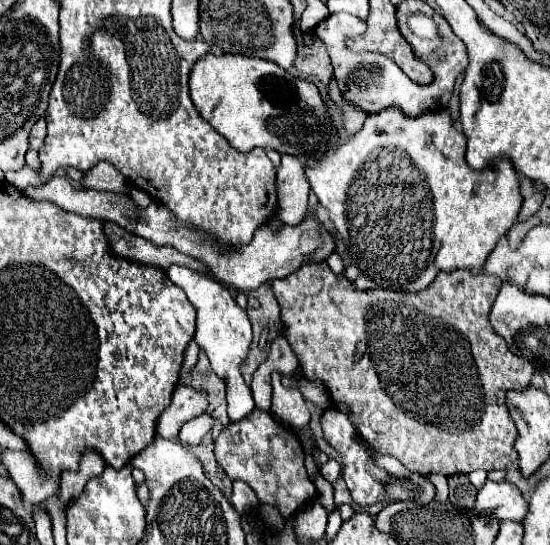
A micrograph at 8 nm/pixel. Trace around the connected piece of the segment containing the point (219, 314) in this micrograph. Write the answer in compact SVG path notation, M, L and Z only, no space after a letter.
M171 266L167 270L167 276L171 278L171 282L175 282L177 286L181 286L185 290L189 302L197 310L195 342L199 344L201 350L207 352L207 356L211 360L211 368L227 384L227 404L229 404L227 412L229 412L229 418L231 420L245 418L255 408L251 388L245 384L245 380L239 372L239 364L245 360L249 344L251 344L251 322L247 318L247 312L241 306L237 306L237 302L231 296L229 288L215 282L215 278L211 278L207 274L189 270L185 266L183 268L181 266Z

